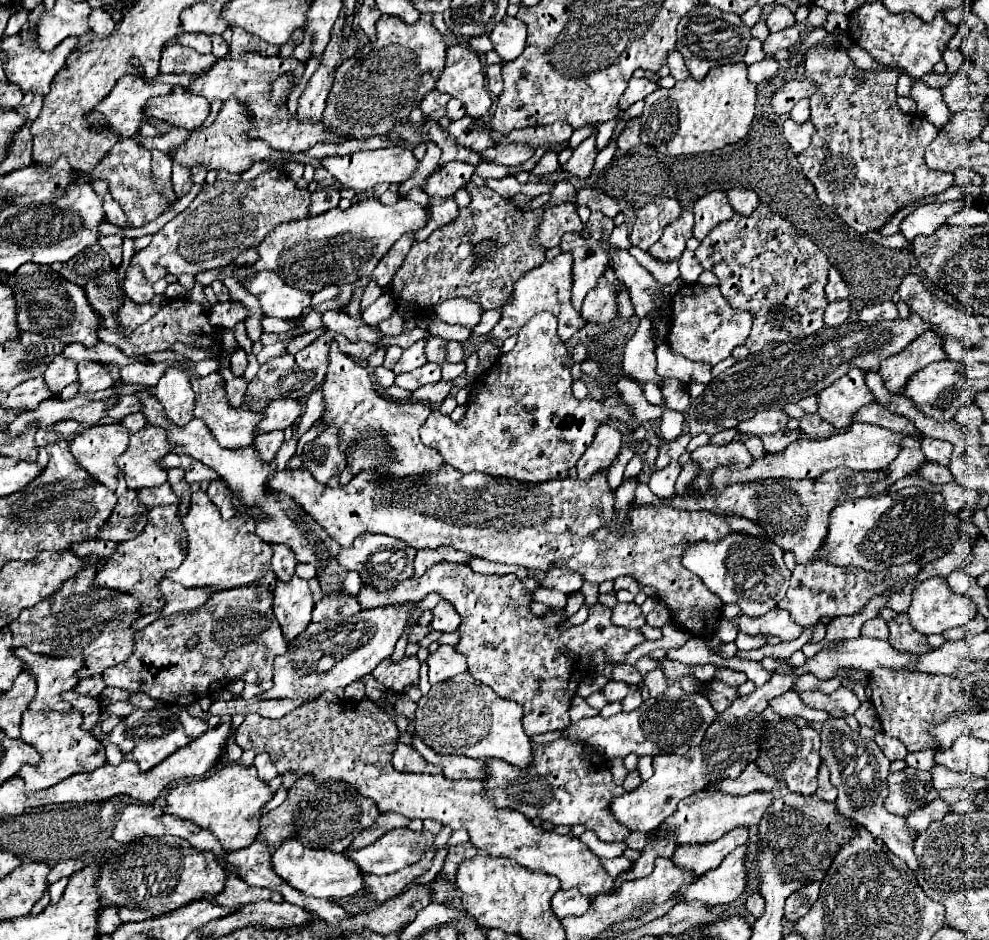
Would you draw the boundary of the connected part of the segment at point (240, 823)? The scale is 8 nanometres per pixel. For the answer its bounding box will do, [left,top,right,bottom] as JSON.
[163,764,271,850]

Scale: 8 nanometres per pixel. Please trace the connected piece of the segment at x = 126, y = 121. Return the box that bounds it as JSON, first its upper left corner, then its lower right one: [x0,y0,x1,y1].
[85,74,171,138]

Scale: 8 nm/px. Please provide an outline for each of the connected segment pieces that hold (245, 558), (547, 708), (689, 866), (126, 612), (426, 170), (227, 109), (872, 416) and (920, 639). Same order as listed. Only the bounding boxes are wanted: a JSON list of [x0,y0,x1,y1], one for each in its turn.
[[165,492,271,590],[357,562,645,736],[671,828,747,876],[5,554,139,678],[399,142,441,200],[169,100,285,174],[853,402,921,436],[889,614,931,654]]

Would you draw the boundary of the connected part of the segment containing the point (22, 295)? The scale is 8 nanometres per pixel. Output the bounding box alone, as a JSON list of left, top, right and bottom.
[9,264,101,348]

